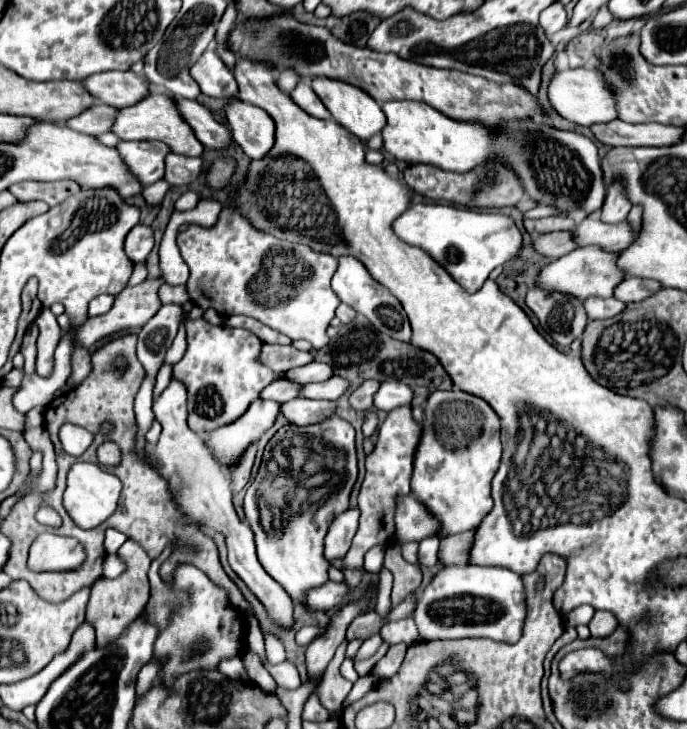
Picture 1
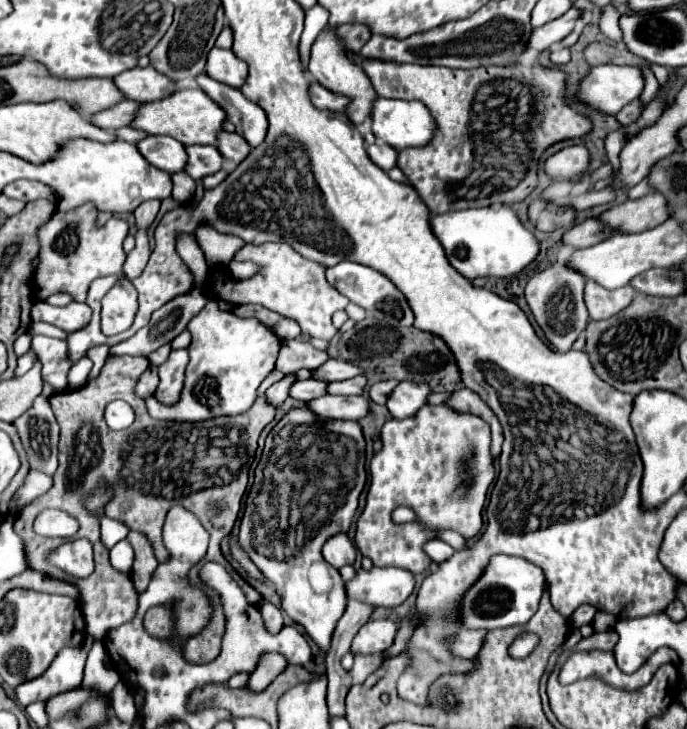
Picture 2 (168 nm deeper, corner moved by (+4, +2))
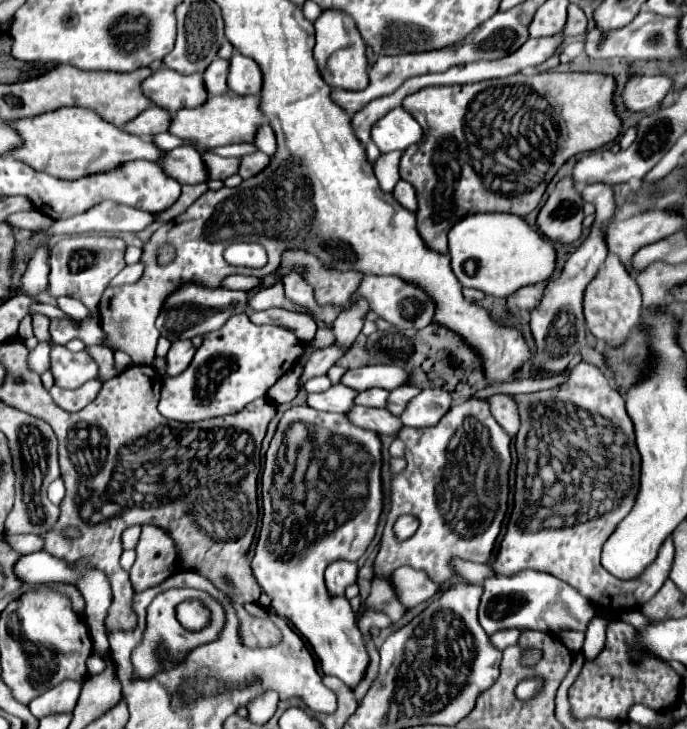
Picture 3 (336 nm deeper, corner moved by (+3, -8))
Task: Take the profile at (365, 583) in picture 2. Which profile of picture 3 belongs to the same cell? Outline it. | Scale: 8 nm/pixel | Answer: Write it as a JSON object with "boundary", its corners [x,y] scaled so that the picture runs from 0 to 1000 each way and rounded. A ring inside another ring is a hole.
{"boundary":[[[595,776],[578,779],[569,787],[569,801],[575,807],[578,823],[592,837],[613,829],[613,826],[619,826],[619,823],[624,823],[639,809],[639,804],[633,798],[627,798],[622,793],[622,787],[613,787],[610,782],[601,782]]]}

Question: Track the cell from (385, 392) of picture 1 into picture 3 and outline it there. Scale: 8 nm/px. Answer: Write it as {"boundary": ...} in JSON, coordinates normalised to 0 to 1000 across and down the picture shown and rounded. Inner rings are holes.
{"boundary":[[[624,532],[624,535],[613,535],[613,540],[595,549],[592,560],[581,573],[587,584],[598,584],[598,587],[633,584],[648,571],[654,557],[656,557],[656,543],[648,535]]]}

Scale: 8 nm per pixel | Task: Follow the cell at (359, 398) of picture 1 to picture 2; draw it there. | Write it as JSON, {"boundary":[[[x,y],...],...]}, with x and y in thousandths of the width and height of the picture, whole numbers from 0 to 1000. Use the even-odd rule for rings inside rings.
{"boundary":[[[562,521],[562,524],[544,527],[544,529],[539,532],[539,549],[559,557],[562,549],[565,549],[565,543],[568,543],[568,538],[571,538],[571,532],[574,532],[576,527],[579,527],[579,521]]]}

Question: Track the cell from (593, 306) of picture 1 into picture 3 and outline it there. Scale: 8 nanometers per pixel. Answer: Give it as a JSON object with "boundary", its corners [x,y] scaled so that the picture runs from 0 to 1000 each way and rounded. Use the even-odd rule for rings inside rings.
{"boundary":[[[886,348],[886,354],[881,357],[869,379],[857,387],[852,398],[849,425],[852,425],[852,439],[860,458],[886,472],[907,469],[916,453],[933,439],[933,398],[924,381],[913,373],[907,359],[895,348]]]}

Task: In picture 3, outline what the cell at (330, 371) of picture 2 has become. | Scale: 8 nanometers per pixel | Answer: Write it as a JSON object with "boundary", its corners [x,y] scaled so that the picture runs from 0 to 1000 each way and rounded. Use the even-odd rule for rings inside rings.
{"boundary":[[[528,502],[528,505],[517,505],[517,508],[505,508],[496,519],[496,527],[525,538],[534,532],[560,532],[560,535],[572,535],[584,527],[590,527],[592,521],[592,510],[581,508],[578,502]]]}

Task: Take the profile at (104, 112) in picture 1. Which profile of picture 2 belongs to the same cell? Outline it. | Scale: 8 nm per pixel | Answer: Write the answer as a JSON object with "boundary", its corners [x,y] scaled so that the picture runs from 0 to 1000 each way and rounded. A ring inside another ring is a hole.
{"boundary":[[[178,137],[169,145],[137,156],[134,167],[151,178],[172,178],[178,173],[189,173],[189,165],[195,165],[195,154],[201,154],[201,140]]]}

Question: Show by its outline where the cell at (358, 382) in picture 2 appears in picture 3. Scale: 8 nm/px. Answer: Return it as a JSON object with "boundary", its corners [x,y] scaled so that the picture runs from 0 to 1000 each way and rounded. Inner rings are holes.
{"boundary":[[[537,532],[537,535],[528,535],[517,543],[517,554],[540,557],[540,560],[560,560],[563,543],[566,543],[566,538],[557,532]]]}

